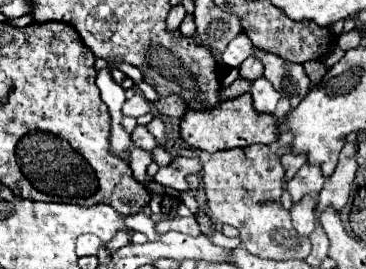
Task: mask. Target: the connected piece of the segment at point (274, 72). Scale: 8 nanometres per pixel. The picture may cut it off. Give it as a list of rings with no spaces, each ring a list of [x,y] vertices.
[[[254,47],[254,57],[258,57],[264,65],[264,77],[272,83],[272,87],[276,91],[282,93],[282,97],[286,95],[286,99],[290,101],[292,107],[296,107],[306,97],[306,93],[310,89],[310,79],[300,63],[286,63],[286,59],[280,59],[278,55],[270,55],[270,51],[256,51],[256,47]]]

